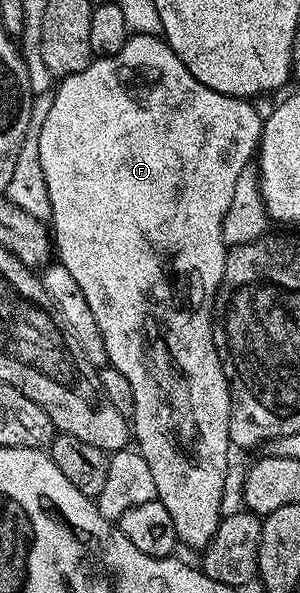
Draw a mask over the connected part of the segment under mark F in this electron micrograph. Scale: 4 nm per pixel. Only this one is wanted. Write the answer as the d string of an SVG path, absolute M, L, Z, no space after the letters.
M133 34L125 41L119 52L97 56L89 66L73 75L62 77L56 83L51 110L39 133L39 164L46 182L47 196L50 197L51 241L55 247L55 258L63 268L71 272L71 277L79 284L88 307L99 326L99 332L106 346L109 357L108 365L114 366L131 384L135 395L135 408L131 415L131 434L135 439L136 449L140 450L143 460L151 468L151 477L155 479L156 501L167 508L171 515L171 524L175 524L177 541L182 547L197 546L203 548L215 536L223 517L221 501L226 501L223 492L223 480L231 477L229 471L229 450L231 443L228 436L228 424L231 415L231 396L229 381L223 372L219 352L213 339L213 301L217 298L217 289L223 280L227 245L223 238L223 218L231 205L235 182L245 166L254 161L261 145L263 114L253 107L248 98L227 96L199 84L191 72L175 56L175 52L165 43L164 37L155 34Z

